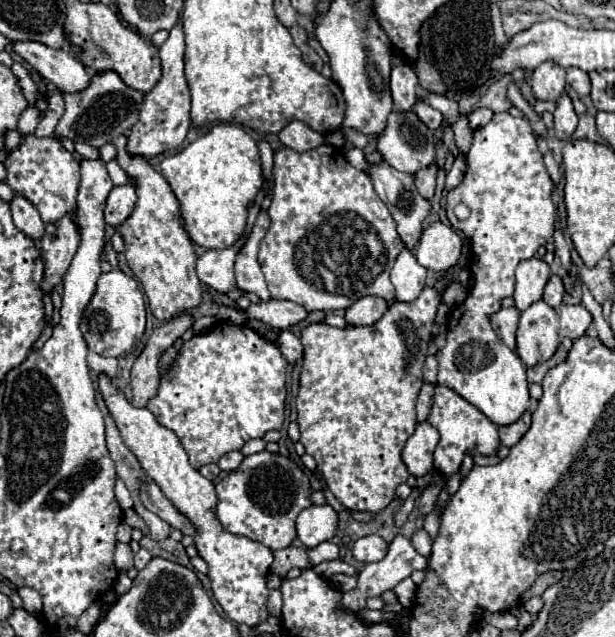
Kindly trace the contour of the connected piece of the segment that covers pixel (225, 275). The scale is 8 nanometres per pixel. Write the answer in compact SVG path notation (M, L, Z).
M237 241L229 249L221 251L207 251L201 257L197 257L197 277L201 283L213 287L219 293L227 293L235 289L235 275L233 275L233 263L237 257L237 251L243 241Z

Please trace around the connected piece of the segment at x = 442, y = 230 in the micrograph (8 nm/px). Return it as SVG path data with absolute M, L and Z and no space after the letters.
M437 221L423 231L415 257L425 269L449 271L453 265L457 265L461 247L461 237L453 231L453 227Z

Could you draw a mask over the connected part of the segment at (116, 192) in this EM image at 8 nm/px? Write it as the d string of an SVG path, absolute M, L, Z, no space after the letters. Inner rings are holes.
M131 183L113 187L105 201L105 223L111 227L119 227L133 213L135 201L137 195Z

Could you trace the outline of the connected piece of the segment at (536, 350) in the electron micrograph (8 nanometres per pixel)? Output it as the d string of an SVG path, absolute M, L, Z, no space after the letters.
M545 301L521 313L517 329L517 355L527 367L551 359L559 347L559 317Z

